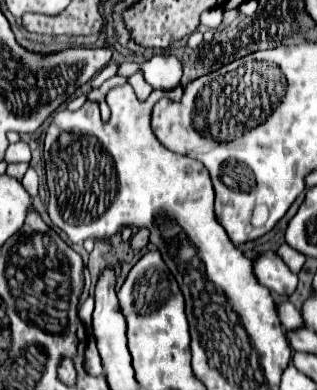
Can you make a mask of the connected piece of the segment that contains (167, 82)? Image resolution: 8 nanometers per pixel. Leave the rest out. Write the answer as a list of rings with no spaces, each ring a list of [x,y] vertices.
[[[155,54],[153,58],[137,64],[137,62],[123,62],[119,66],[119,76],[133,76],[141,72],[143,78],[159,90],[173,90],[181,84],[183,68],[181,60],[175,54]]]

